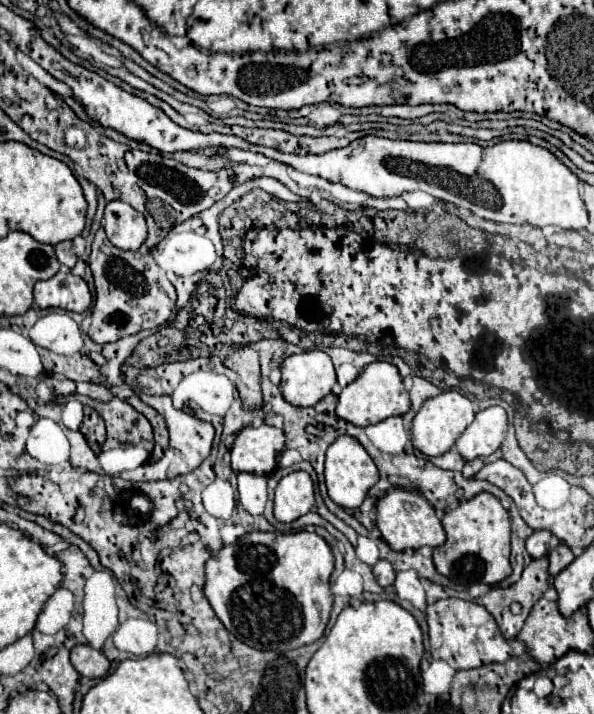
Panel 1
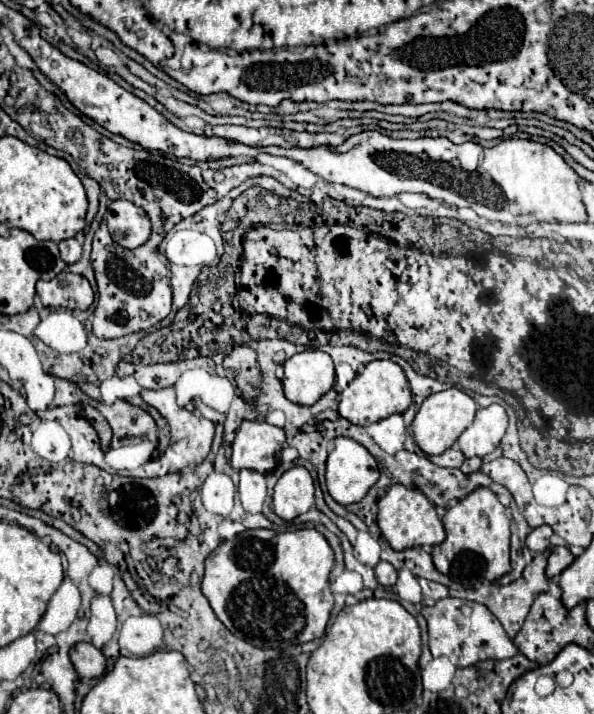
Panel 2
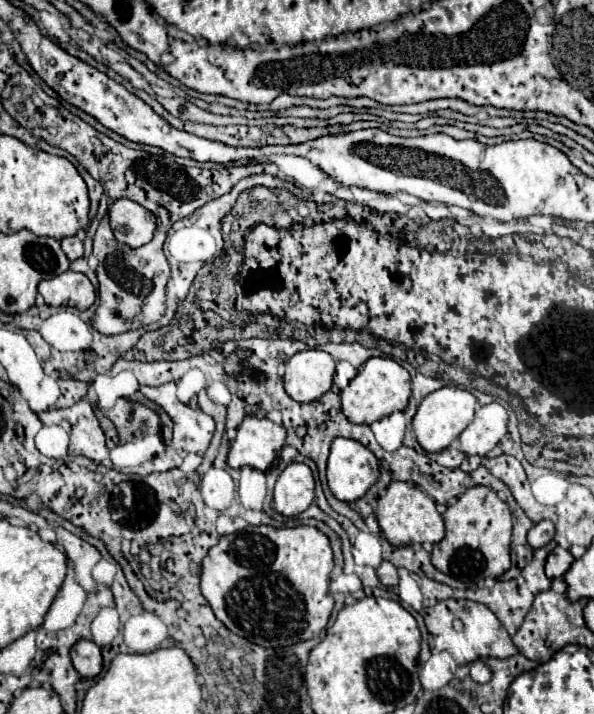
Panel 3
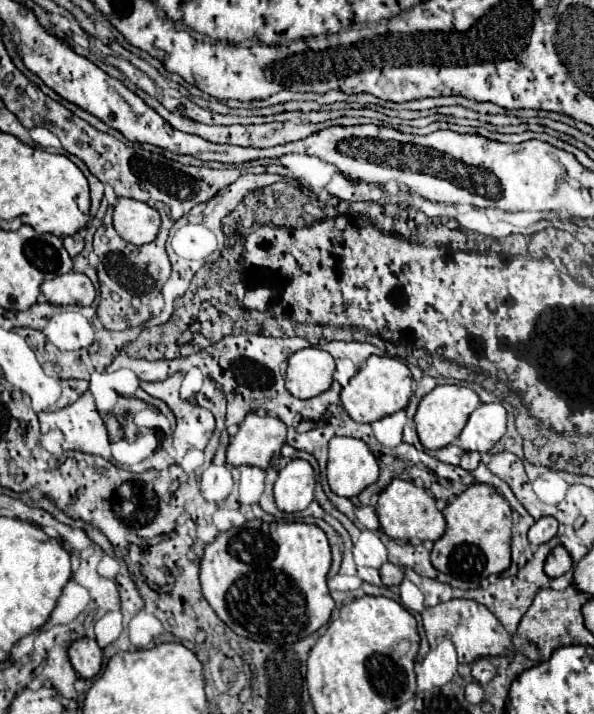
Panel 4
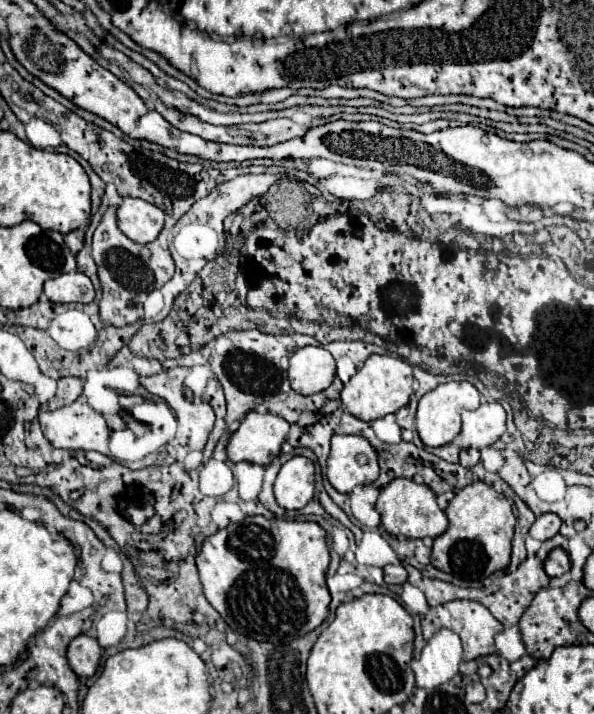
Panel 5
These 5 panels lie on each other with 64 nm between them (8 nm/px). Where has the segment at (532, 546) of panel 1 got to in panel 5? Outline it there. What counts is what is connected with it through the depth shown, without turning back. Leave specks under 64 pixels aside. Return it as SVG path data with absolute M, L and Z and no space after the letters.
M542 514L542 516L538 516L536 522L532 524L530 536L544 542L544 540L556 536L558 530L560 530L560 526L562 526L562 520L560 520L558 514Z

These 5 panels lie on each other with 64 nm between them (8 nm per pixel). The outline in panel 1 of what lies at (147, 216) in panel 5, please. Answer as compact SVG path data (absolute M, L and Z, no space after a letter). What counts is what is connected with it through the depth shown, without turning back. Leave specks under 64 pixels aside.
M112 200L106 204L102 226L108 240L122 250L138 250L148 236L144 214L122 200Z

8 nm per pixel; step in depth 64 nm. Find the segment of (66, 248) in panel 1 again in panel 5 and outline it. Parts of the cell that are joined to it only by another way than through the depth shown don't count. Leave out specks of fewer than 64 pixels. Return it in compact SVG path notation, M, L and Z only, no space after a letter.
M72 230L72 232L68 232L68 234L64 236L64 240L66 240L68 248L70 248L74 254L78 254L78 252L82 250L82 246L84 246L84 232L82 232L82 230Z

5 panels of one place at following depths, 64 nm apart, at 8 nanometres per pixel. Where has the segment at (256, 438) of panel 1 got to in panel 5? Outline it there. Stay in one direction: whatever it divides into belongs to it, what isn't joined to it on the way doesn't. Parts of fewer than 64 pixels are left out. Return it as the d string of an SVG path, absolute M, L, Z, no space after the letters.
M254 410L248 412L228 442L228 460L248 460L268 466L280 454L280 446L286 440L288 428L290 424L276 414L260 414Z

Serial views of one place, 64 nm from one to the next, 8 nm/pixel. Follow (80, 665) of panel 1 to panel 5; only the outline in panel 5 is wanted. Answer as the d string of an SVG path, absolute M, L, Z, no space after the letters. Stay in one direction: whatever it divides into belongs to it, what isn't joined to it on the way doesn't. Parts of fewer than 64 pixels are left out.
M76 636L68 646L68 664L70 668L82 678L82 676L94 676L100 664L102 648L96 638L90 636Z

